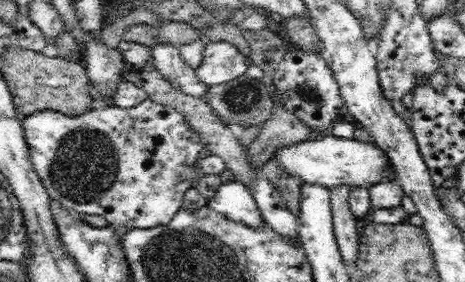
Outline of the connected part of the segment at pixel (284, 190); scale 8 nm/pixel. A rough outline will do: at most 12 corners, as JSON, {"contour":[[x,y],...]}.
{"contour":[[276,158],[261,173],[297,218],[301,180],[287,173]]}

